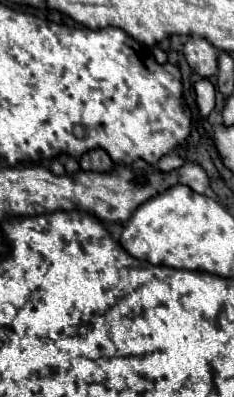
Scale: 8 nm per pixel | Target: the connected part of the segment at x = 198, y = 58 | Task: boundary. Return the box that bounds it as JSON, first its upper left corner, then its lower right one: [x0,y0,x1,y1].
[183,35,217,77]

